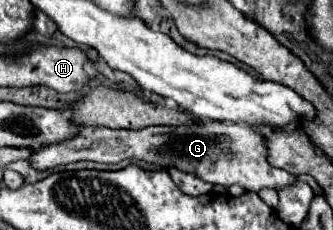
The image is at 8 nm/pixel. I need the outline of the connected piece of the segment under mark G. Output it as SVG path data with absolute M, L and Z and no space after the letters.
M201 120L197 124L179 124L179 126L147 126L143 130L125 130L125 128L95 128L87 134L75 136L73 140L65 140L59 144L41 146L33 152L31 164L37 170L55 168L61 164L77 162L77 160L93 160L105 164L117 164L127 158L137 158L149 162L157 168L169 170L171 166L195 174L203 182L233 186L239 184L249 192L259 192L263 188L285 188L297 182L285 170L273 168L267 162L269 148L265 136L249 128L249 124L229 124L219 120Z

